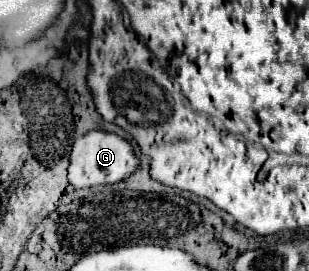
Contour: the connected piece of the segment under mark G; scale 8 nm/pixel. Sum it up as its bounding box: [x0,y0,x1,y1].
[68,130,140,188]

